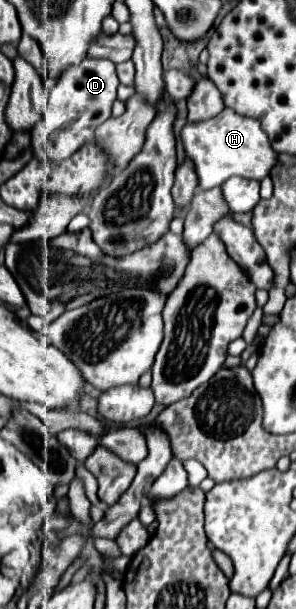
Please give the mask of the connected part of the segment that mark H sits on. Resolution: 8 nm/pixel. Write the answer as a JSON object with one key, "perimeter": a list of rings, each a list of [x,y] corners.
{"perimeter":[[[224,108],[218,116],[202,122],[186,122],[180,130],[186,158],[194,162],[198,174],[198,188],[210,190],[224,184],[232,176],[242,176],[250,180],[262,180],[270,168],[276,164],[276,152],[270,148],[270,140],[262,132],[258,120],[236,114]]]}

